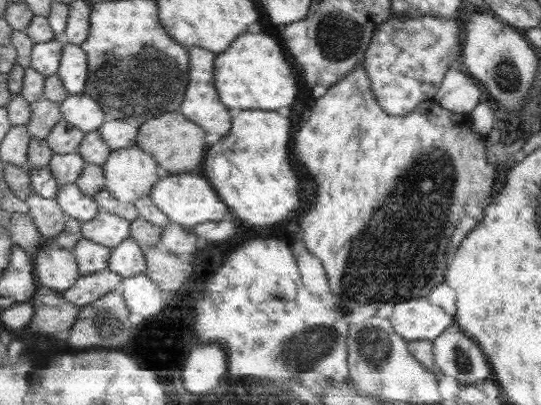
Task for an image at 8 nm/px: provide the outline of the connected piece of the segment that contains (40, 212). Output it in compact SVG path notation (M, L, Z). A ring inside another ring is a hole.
M35 193L31 194L25 203L42 239L52 242L53 238L63 231L68 215L61 209L56 199L45 199Z

